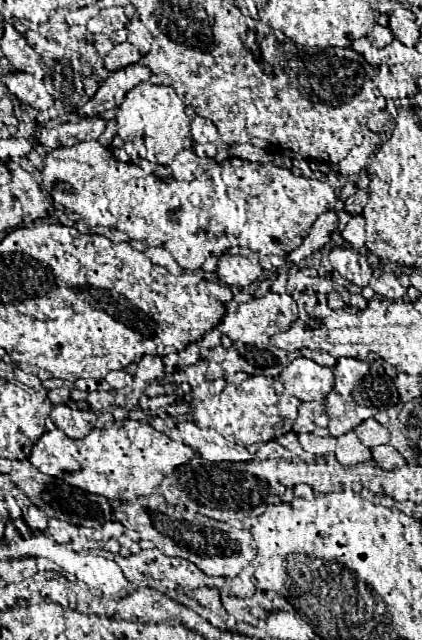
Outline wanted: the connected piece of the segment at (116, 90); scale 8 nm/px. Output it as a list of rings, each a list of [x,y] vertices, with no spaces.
[[[130,64],[126,68],[120,68],[118,72],[110,72],[108,78],[102,82],[100,90],[94,94],[94,98],[90,98],[78,110],[78,114],[100,116],[106,110],[114,110],[116,106],[122,104],[128,90],[132,90],[140,82],[150,82],[150,78],[152,78],[152,72],[142,64]]]

